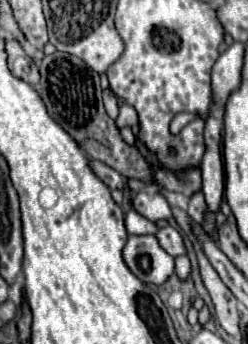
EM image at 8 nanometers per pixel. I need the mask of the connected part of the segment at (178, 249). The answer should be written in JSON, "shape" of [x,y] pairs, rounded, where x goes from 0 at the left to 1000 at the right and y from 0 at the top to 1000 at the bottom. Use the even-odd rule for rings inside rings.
{"shape":[[[685,654],[653,660],[653,666],[629,677],[629,689],[637,689],[653,724],[677,730],[694,747],[718,747],[718,741],[742,741],[742,735],[750,735],[742,695],[734,695],[734,683],[726,683],[702,660],[685,660]]]}

